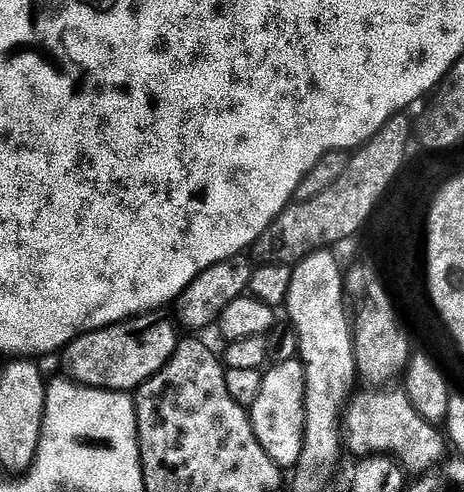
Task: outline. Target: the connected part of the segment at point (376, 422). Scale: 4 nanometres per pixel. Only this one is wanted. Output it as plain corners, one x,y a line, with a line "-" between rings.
401,388
382,389
379,393
374,389
360,389
349,398
340,421
344,430
345,448
350,448
355,453
355,458
393,455
414,475
431,470
443,460
442,451
446,445
448,447
447,438
438,434
437,424
425,421
416,407
412,407
410,396
406,392

